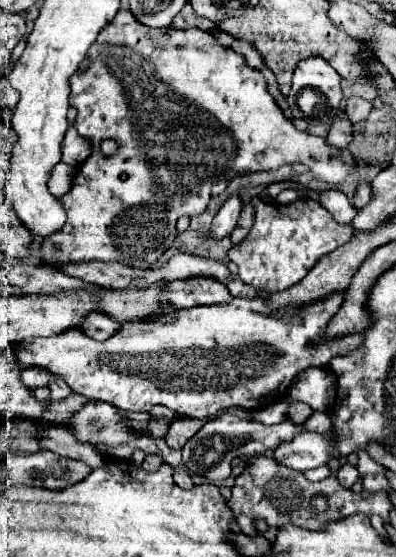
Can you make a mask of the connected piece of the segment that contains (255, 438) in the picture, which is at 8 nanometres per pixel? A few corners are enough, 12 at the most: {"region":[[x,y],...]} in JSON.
{"region":[[220,414],[182,448],[182,462],[210,482],[232,460],[290,442],[302,426],[264,426]]}

